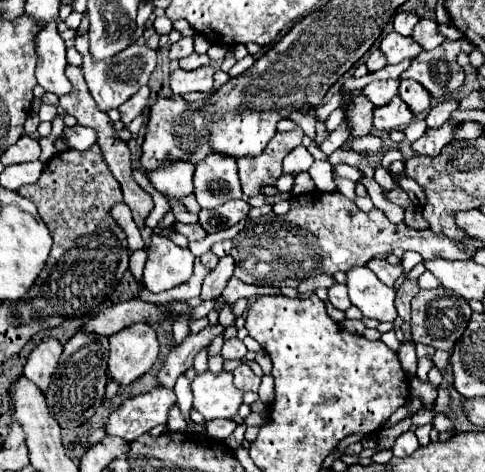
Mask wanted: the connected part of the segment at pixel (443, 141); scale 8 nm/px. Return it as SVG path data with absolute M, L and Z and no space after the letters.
M446 122L444 126L436 128L436 130L426 130L426 134L412 144L412 152L424 154L424 156L440 154L440 150L452 140L454 130L456 130L456 126L452 122Z

